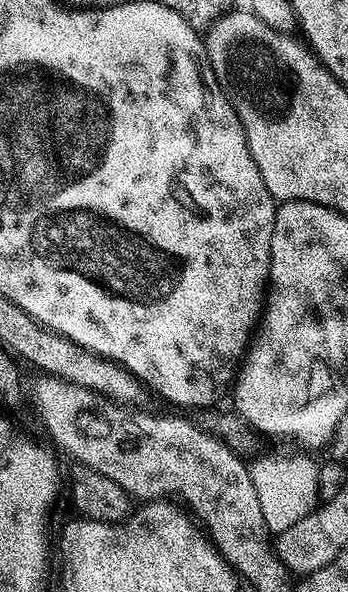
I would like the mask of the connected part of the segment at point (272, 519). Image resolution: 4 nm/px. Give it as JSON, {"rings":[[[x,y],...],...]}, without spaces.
{"rings":[[[291,455],[288,459],[259,459],[250,464],[253,489],[257,489],[257,501],[261,501],[261,514],[272,536],[278,537],[295,522],[315,511],[320,502],[320,464],[307,455]]]}

